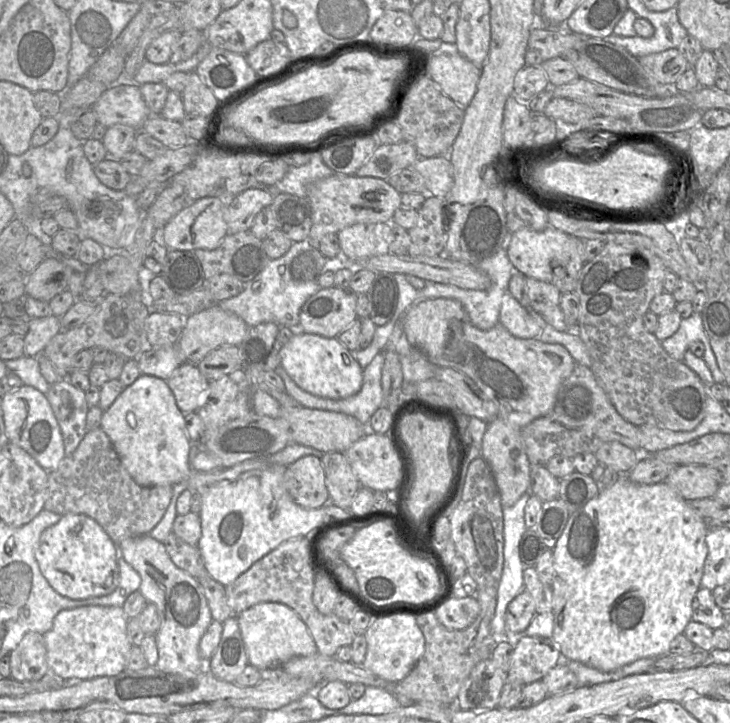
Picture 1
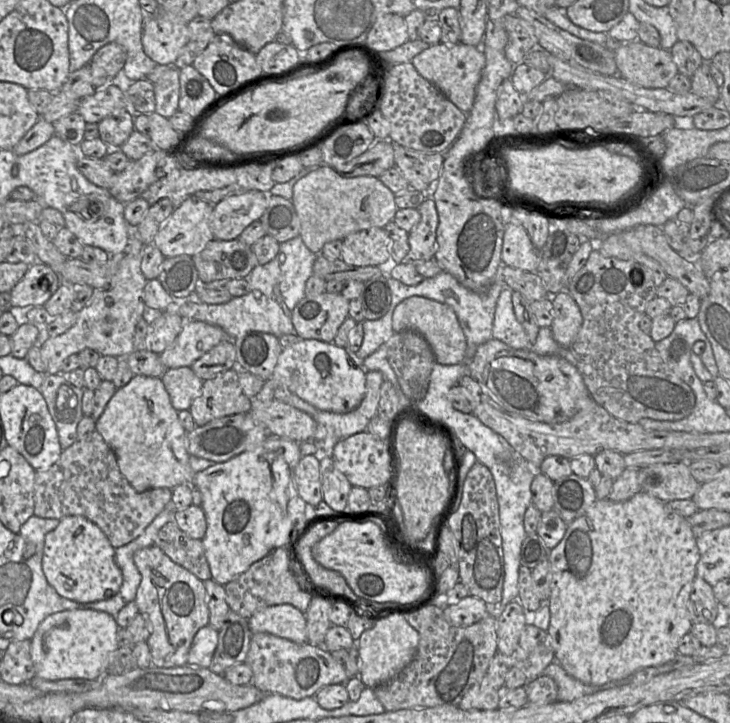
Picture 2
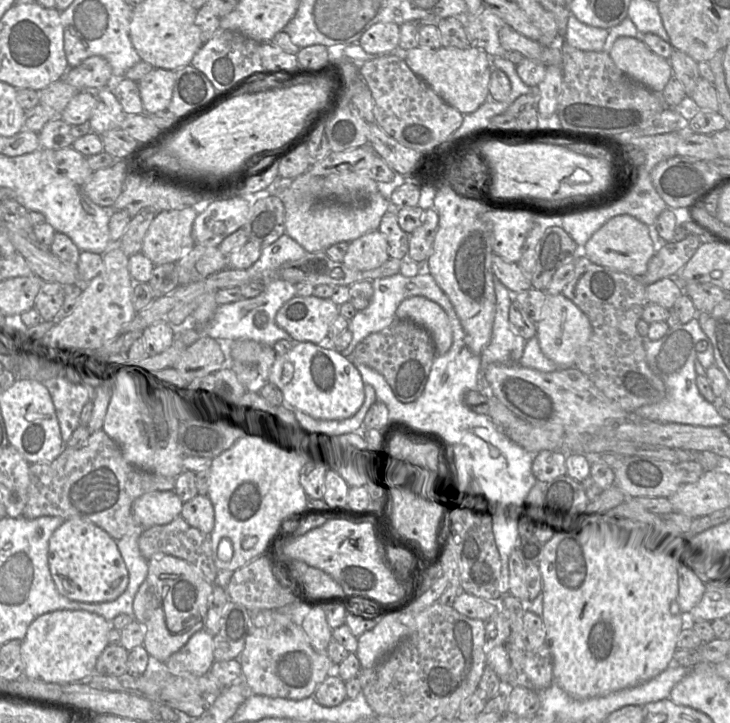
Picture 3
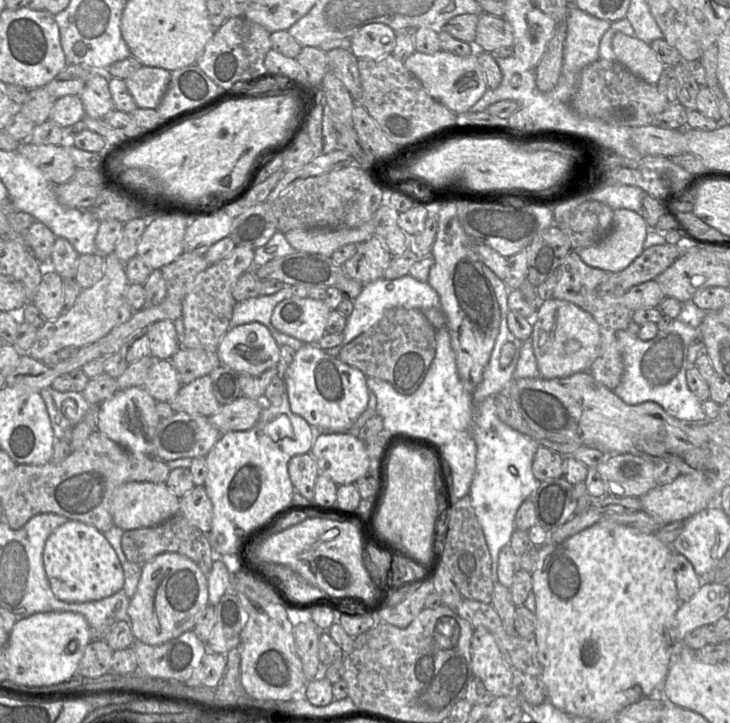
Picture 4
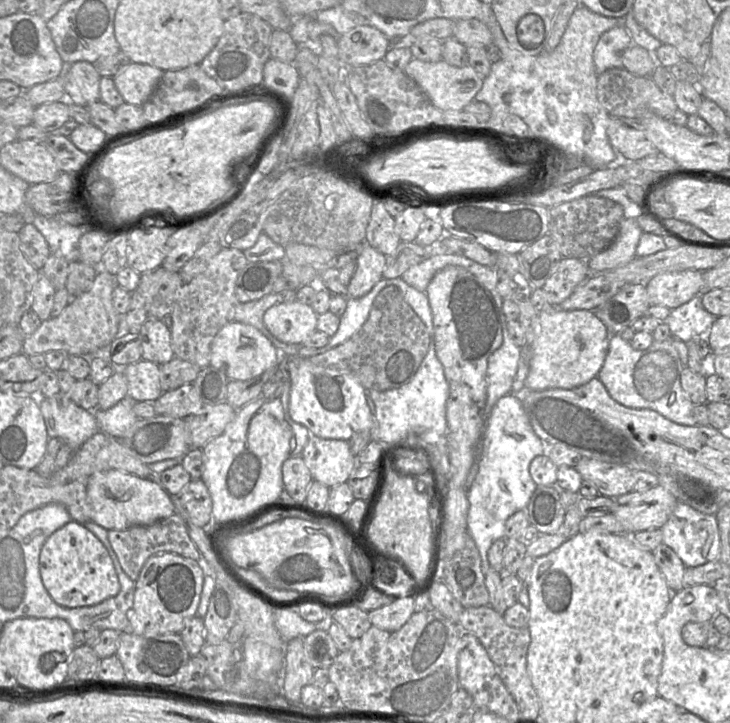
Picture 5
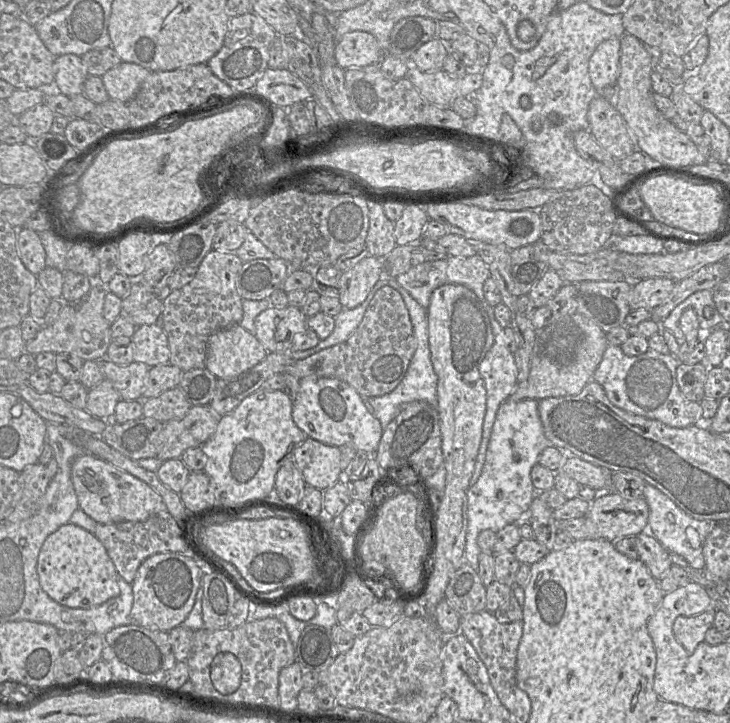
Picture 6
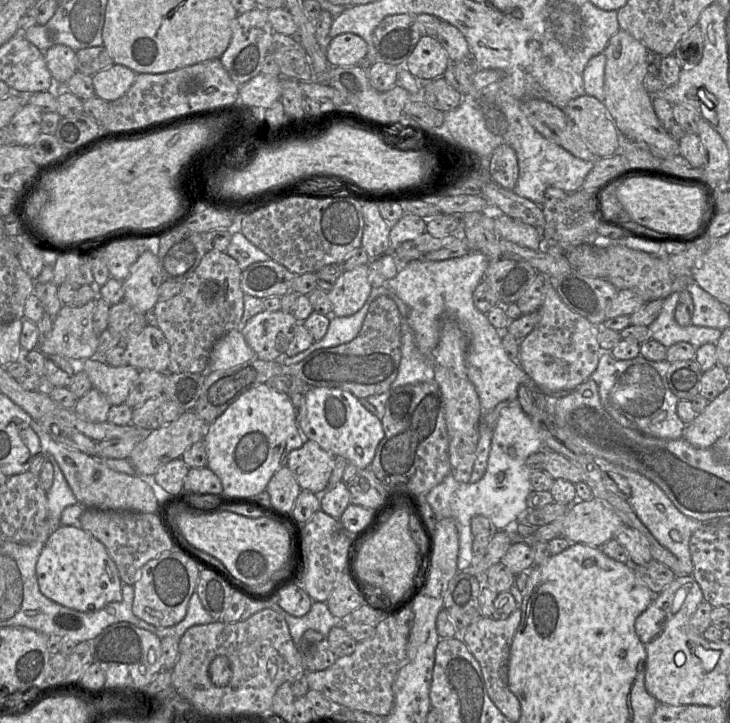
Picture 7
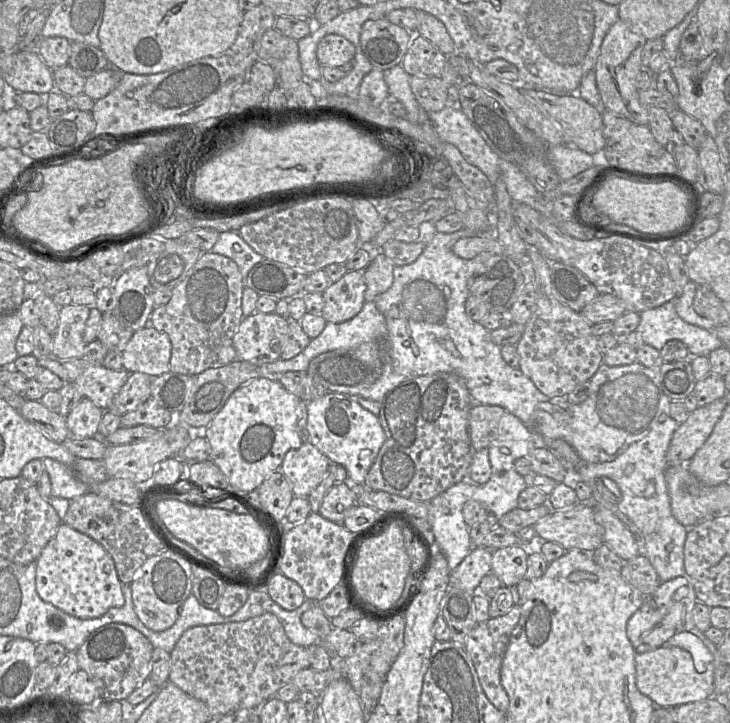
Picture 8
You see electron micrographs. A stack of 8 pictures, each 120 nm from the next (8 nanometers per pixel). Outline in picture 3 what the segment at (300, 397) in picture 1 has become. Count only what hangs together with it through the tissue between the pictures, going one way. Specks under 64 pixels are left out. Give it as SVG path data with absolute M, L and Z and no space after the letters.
M365 385L365 401L359 411L352 417L342 420L323 420L310 415L307 412L290 406L297 412L313 444L323 444L332 439L361 433L363 422L370 408L377 402L376 392L373 386Z

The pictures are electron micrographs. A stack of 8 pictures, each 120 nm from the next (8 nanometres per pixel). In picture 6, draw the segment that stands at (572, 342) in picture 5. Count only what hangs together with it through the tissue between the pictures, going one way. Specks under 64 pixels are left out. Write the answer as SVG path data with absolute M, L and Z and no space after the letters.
M574 313L571 320L581 331L581 340L572 359L565 364L558 364L542 355L536 355L532 361L528 379L521 384L517 383L517 387L507 400L535 399L540 401L551 397L573 396L579 394L593 380L593 374L608 346L606 333L595 321L583 314Z

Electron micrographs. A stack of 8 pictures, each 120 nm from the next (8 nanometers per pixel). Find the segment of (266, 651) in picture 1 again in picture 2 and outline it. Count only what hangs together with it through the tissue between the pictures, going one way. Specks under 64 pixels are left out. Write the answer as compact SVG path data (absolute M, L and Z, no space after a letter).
M291 604L268 606L255 612L248 625L252 632L266 632L295 643L308 643L305 614Z

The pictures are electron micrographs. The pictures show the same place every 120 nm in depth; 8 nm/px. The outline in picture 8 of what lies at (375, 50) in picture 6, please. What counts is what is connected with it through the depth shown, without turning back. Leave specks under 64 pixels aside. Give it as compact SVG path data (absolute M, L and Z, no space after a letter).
M341 35L324 36L317 45L316 56L321 65L341 67L355 56L355 46Z

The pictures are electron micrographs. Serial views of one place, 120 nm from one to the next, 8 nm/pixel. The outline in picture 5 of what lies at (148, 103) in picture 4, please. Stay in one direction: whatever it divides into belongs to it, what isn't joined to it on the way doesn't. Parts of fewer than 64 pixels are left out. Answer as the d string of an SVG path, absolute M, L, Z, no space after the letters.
M131 62L112 78L125 103L142 106L155 92L163 74L157 67Z

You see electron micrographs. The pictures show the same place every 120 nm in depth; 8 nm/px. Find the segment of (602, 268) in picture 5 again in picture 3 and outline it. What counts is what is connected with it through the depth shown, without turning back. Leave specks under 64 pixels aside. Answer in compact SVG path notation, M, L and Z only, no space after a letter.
M627 214L618 215L607 221L581 249L581 254L592 263L635 277L646 273L648 262L654 253L655 244L650 237L649 227Z

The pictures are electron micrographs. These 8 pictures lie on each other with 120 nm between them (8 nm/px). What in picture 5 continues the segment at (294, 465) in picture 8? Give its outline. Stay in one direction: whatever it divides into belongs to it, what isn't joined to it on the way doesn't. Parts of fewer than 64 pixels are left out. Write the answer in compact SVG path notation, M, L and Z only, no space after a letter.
M311 435L301 456L313 480L329 488L347 482L358 465L346 440Z

